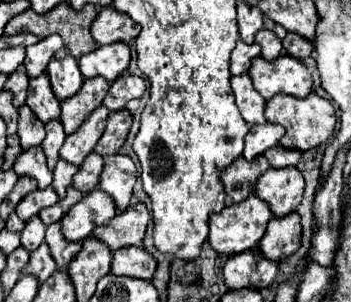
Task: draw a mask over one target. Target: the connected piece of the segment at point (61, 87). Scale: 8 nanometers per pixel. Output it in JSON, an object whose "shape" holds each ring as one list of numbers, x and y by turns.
{"shape":[[69,55,63,57,63,59,53,59,47,67,47,73,49,73,49,79,51,79,53,93,57,95,59,101,73,97,85,81,85,77,79,71,77,61]]}

